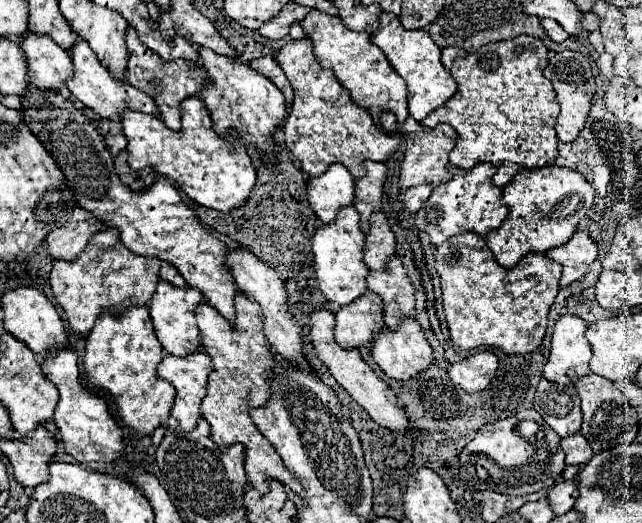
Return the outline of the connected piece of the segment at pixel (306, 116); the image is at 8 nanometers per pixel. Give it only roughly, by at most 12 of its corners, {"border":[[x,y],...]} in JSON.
{"border":[[308,38],[276,60],[294,88],[282,132],[304,172],[386,162],[402,138],[374,126]]}

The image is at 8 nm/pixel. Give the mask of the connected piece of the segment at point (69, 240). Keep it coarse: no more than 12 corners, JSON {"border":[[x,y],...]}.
{"border":[[76,206],[48,234],[48,254],[72,260],[104,224]]}

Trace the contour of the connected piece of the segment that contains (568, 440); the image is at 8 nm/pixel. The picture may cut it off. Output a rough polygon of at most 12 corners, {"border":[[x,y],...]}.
{"border":[[582,434],[562,438],[566,464],[586,464],[594,454]]}

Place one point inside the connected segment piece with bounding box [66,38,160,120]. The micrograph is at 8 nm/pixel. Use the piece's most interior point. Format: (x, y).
(91, 83)

